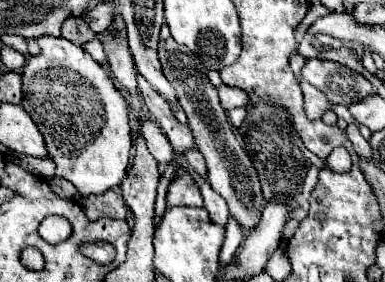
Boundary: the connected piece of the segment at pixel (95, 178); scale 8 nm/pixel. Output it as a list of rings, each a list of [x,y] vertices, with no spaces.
[[[43,35],[39,37],[41,53],[31,57],[23,69],[23,107],[31,115],[31,119],[43,131],[47,151],[57,165],[57,177],[71,181],[81,195],[103,193],[111,187],[119,187],[131,151],[131,129],[129,129],[129,109],[127,101],[115,89],[113,81],[105,75],[103,67],[87,55],[79,45],[63,37]]]

